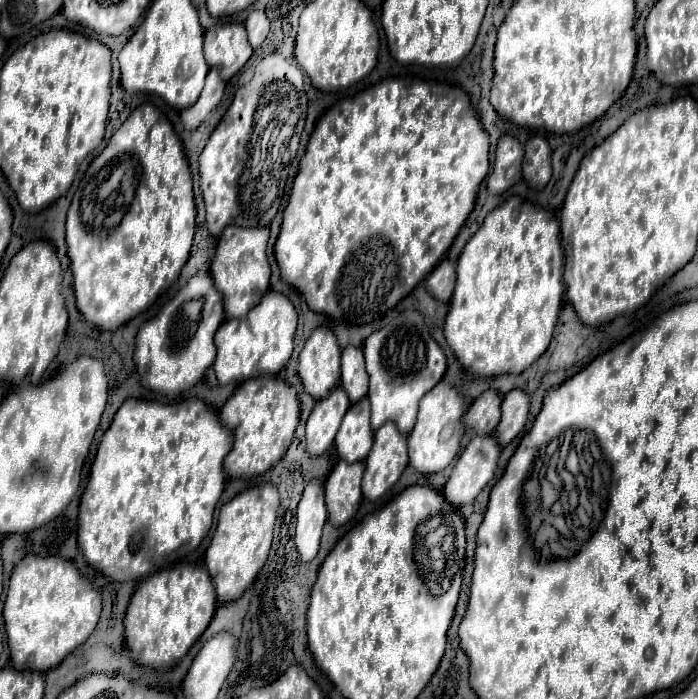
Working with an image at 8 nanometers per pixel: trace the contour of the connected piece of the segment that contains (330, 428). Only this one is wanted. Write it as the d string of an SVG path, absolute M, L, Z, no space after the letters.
M341 387L333 391L329 397L319 399L307 419L307 453L321 455L325 453L341 425L345 411L349 409L349 397Z

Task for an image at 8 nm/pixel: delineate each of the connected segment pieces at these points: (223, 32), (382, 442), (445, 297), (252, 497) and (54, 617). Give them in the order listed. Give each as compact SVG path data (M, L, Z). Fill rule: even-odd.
M217 23L211 29L205 31L205 45L203 45L203 53L207 59L209 67L219 67L221 77L225 81L229 81L251 57L253 49L247 43L247 35L245 35L245 27L241 23Z
M385 423L375 431L375 443L365 461L367 469L363 475L363 497L369 501L379 499L391 489L407 467L407 435L399 433L395 423Z
M445 257L427 277L427 291L435 299L449 303L453 289L455 289L455 261Z
M273 483L249 487L237 493L229 503L221 507L215 535L205 553L205 565L215 583L215 591L221 603L239 599L265 565L271 549L277 509L279 509L279 491L277 487L273 487Z
M57 555L23 557L11 573L3 607L13 667L37 669L41 673L57 667L93 633L101 615L101 601L101 593L79 573L73 561Z

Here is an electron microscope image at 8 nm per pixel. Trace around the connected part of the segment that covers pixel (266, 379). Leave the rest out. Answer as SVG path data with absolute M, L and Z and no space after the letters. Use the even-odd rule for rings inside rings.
M259 375L243 381L219 411L221 423L235 435L233 449L225 457L229 477L253 477L269 471L287 451L299 423L297 391L281 377Z

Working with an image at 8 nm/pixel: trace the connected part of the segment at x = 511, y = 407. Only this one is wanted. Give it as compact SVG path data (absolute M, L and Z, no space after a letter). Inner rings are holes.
M513 389L503 399L503 415L495 429L499 443L505 447L511 443L525 427L529 413L529 395L523 389Z

